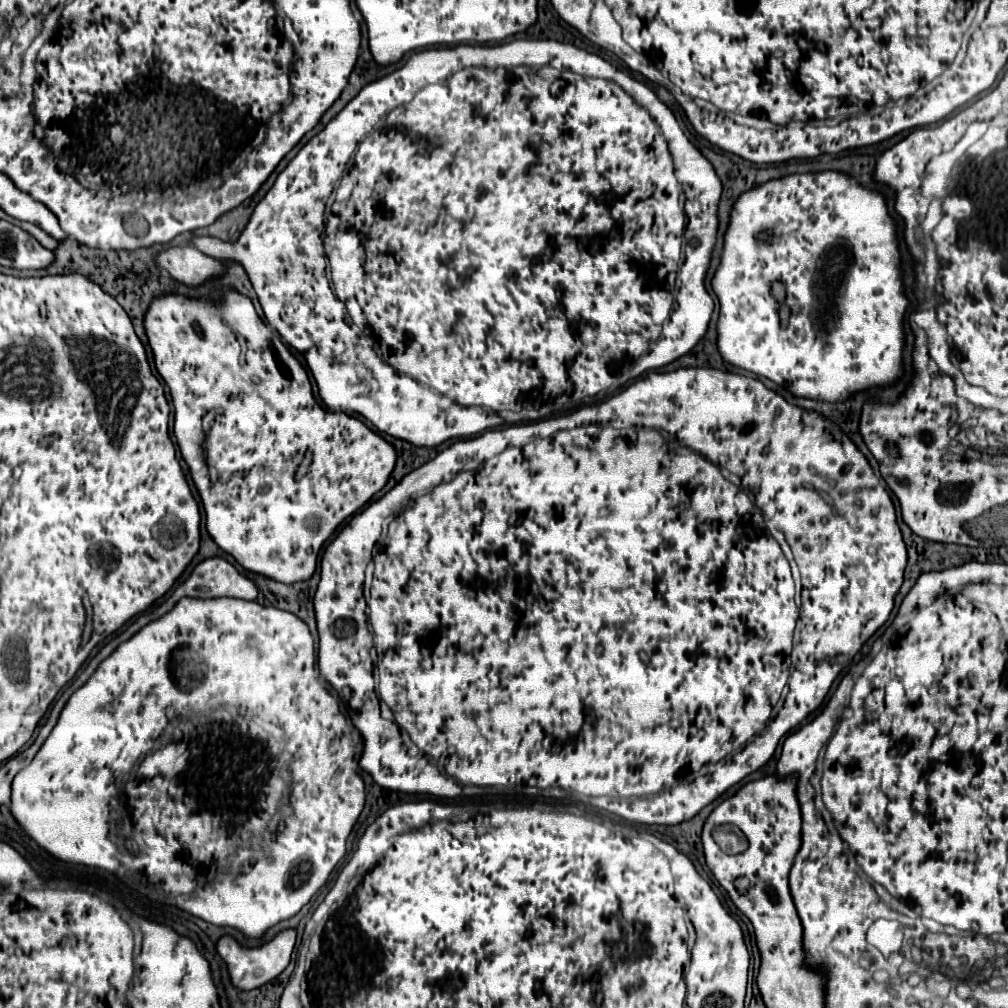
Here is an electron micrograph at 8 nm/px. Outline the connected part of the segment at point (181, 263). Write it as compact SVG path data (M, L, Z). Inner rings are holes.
M174 246L164 248L156 254L156 264L168 270L168 274L184 284L196 286L212 276L220 276L224 272L224 264L212 256L202 254L194 246Z

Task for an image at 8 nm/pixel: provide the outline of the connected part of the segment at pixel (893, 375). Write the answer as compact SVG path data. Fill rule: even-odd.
M826 170L826 172L806 172L806 174L788 174L784 178L768 180L760 186L754 186L738 196L730 210L728 228L724 234L724 246L720 256L720 266L712 278L712 290L720 300L720 318L718 318L718 352L724 362L748 370L752 374L764 376L778 386L788 384L788 390L796 398L808 398L818 402L846 402L850 396L870 388L884 388L894 386L898 380L904 378L904 346L906 346L906 332L904 332L904 314L910 308L910 300L904 294L904 280L902 280L902 256L898 250L898 226L896 220L888 212L886 196L860 180L854 180L846 172ZM782 280L786 284L786 306L790 308L790 320L784 326L780 322L778 312L764 310L764 300L768 306L774 306L772 298L772 282Z

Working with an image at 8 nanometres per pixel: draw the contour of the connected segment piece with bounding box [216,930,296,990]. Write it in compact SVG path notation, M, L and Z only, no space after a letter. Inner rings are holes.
M284 930L268 944L262 944L260 948L242 948L242 946L238 946L238 942L234 938L226 936L226 938L218 940L216 950L228 968L232 984L238 990L254 990L254 988L260 988L262 984L274 980L288 966L292 950L294 950L294 942L296 942L296 930Z

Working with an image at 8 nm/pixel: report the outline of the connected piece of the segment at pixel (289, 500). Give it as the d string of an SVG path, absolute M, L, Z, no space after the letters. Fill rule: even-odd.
M232 286L216 288L204 298L188 298L174 292L156 296L148 316L144 316L144 324L156 370L170 388L176 418L174 436L202 498L208 534L250 572L282 584L308 580L316 570L322 544L346 518L362 510L386 486L396 468L396 448L358 418L322 408L312 394L308 370L284 346L276 330L262 322L252 300ZM238 336L246 340L246 354L242 354ZM216 408L222 414L214 418L206 436L202 416ZM208 468L216 470L216 480L210 480Z

